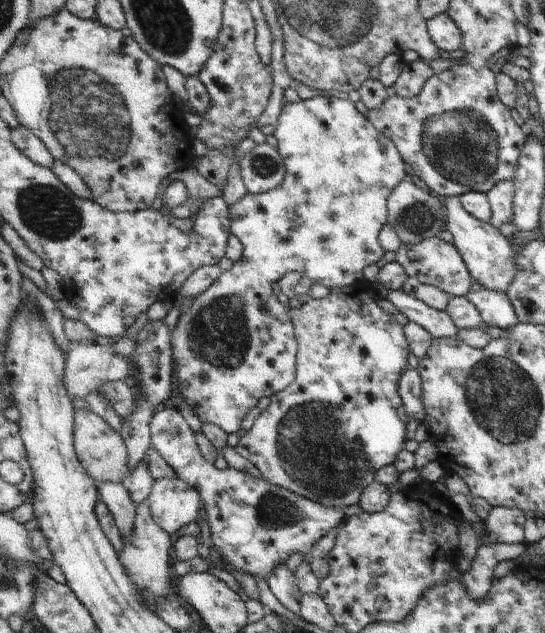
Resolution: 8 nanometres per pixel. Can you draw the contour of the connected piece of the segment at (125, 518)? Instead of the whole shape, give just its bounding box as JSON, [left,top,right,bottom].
[97,482,137,536]

